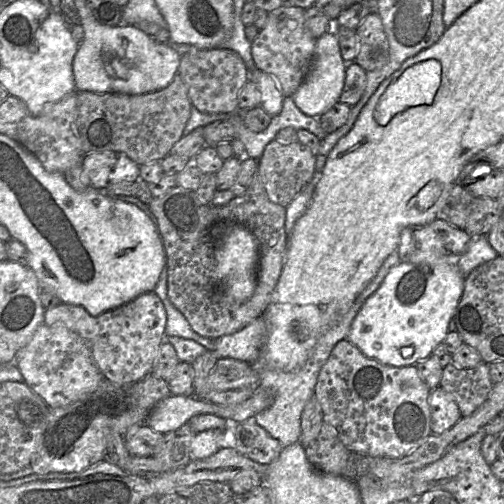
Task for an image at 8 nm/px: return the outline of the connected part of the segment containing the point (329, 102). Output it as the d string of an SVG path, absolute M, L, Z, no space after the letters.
M325 33L316 40L311 69L293 94L293 100L299 110L307 116L319 117L339 102L348 65L343 61L338 39L335 35Z

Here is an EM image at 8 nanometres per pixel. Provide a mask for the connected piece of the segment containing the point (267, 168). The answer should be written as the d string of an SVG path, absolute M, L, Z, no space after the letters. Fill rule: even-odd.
M271 141L258 160L258 173L269 199L287 207L315 173L315 155L306 146L296 142L288 145Z

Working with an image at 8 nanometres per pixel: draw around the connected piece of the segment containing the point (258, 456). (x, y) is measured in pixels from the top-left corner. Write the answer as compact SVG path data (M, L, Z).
M254 417L235 423L236 450L261 464L269 465L280 455L283 446Z

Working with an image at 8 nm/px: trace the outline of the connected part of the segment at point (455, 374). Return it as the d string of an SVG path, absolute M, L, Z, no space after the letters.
M451 362L443 368L439 383L439 387L454 397L462 417L471 415L485 401L492 386L485 362L465 369Z

